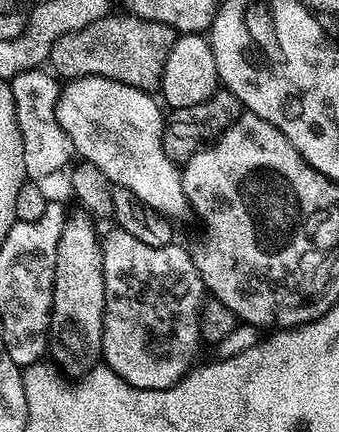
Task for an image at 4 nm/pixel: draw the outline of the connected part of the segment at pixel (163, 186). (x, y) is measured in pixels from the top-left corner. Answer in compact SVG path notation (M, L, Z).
M81 76L79 80L67 80L61 85L56 102L56 122L60 122L60 126L64 126L64 134L72 138L75 153L85 163L96 166L96 170L104 170L111 185L124 186L132 190L132 194L136 194L136 198L140 198L140 202L144 202L152 210L162 213L163 216L177 218L187 215L188 212L182 173L179 165L170 160L162 149L164 112L159 101L154 101L154 98L151 93L124 86L115 80L99 76Z

